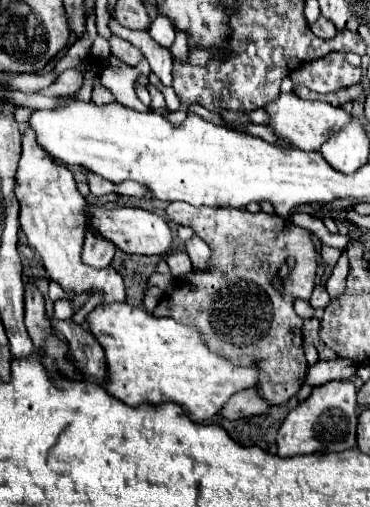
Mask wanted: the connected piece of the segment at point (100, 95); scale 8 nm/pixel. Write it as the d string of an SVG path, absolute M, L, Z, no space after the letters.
M96 79L96 83L94 83L94 93L92 93L92 101L98 101L98 105L102 105L102 103L106 103L106 101L114 101L114 97L112 97L112 93L106 89L106 87L102 87L102 83Z

